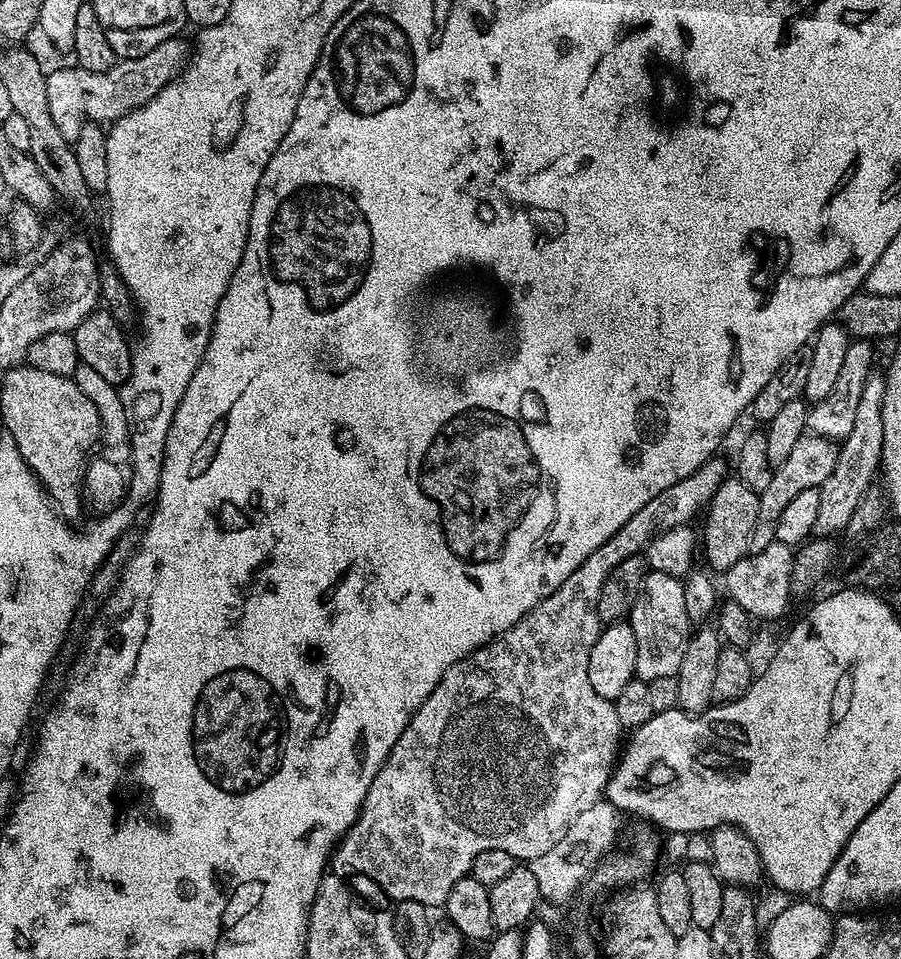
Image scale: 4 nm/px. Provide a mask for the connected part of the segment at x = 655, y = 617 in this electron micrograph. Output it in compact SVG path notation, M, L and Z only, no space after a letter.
M649 571L642 582L638 602L634 602L632 607L630 623L638 642L636 676L646 681L675 676L678 666L682 666L682 654L686 654L690 635L686 618L686 594L681 577Z

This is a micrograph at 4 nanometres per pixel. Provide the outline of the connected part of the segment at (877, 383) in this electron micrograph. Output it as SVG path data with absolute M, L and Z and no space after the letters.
M874 374L866 382L866 390L862 390L862 399L858 402L858 411L854 417L854 427L850 430L850 434L839 445L840 453L838 454L838 462L834 466L834 470L830 474L830 478L826 478L826 482L820 485L820 501L818 502L818 519L814 521L814 530L812 536L816 538L832 538L837 534L843 533L848 527L850 518L854 515L854 510L858 504L862 502L863 496L873 487L875 478L878 476L880 467L880 455L882 454L882 398L884 397L884 376Z

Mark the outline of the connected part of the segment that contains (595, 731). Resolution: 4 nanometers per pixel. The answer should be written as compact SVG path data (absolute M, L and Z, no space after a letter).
M713 458L707 460L694 474L682 478L682 482L674 482L674 486L662 490L658 498L650 498L650 502L646 502L646 506L642 506L642 510L638 510L638 514L634 514L634 518L630 518L630 522L626 522L626 526L622 526L618 534L602 542L602 546L598 546L598 550L594 550L594 554L590 554L590 558L586 558L586 562L582 562L582 566L578 566L578 570L574 570L574 574L570 574L570 578L566 578L566 582L562 582L562 586L558 586L558 590L550 594L550 598L534 606L534 610L527 612L502 635L491 640L489 644L482 645L478 650L471 652L465 660L459 660L454 666L450 666L450 670L446 670L438 686L434 686L426 702L422 702L422 706L418 706L418 710L410 718L406 730L402 730L394 750L390 750L386 762L378 770L374 782L370 784L364 804L360 807L360 816L352 823L352 829L336 845L330 857L330 868L335 875L348 878L351 877L351 872L357 872L360 876L369 876L392 902L422 902L429 910L436 910L446 902L450 890L454 890L454 882L471 873L474 858L478 858L482 850L506 850L506 854L510 854L518 862L530 862L546 854L546 850L554 850L554 846L562 842L564 832L572 825L574 818L578 818L582 810L590 810L590 806L594 806L594 802L598 802L605 795L608 779L612 777L612 770L618 763L618 753L622 748L622 729L618 722L616 705L594 691L594 686L590 686L588 673L590 650L594 650L594 642L598 642L602 627L596 609L598 594L602 594L602 582L614 570L614 566L618 566L618 562L626 562L626 558L641 555L649 540L653 540L659 532L683 524L692 524L695 516L705 511L706 505L712 500L718 486L729 472L729 465L727 468L720 458Z

